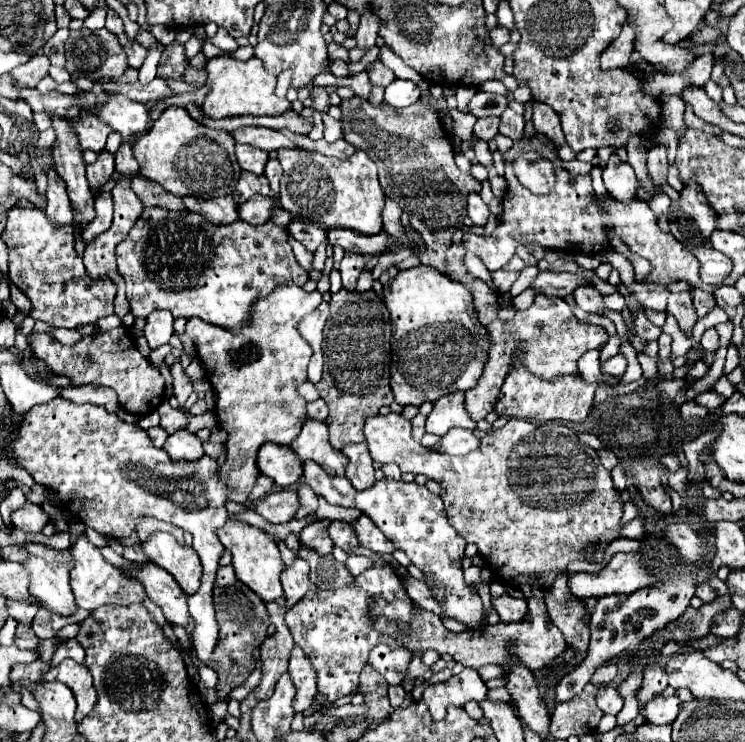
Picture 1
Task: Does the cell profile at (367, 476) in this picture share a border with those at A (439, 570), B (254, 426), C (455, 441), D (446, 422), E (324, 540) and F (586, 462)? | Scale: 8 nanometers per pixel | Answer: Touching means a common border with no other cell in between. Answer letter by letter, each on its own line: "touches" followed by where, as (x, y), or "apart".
A: touches (354, 487)
B: apart
C: apart
D: apart
E: apart
F: touches (368, 452)

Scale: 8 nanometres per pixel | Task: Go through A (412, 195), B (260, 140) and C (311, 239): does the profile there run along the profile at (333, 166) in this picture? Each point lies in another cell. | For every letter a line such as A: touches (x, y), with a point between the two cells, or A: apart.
A: touches (376, 170)
B: touches (286, 146)
C: touches (311, 221)

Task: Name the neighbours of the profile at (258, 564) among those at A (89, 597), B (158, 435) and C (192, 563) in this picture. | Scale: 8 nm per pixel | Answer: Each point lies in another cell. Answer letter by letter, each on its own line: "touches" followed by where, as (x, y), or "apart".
A: apart
B: apart
C: apart

